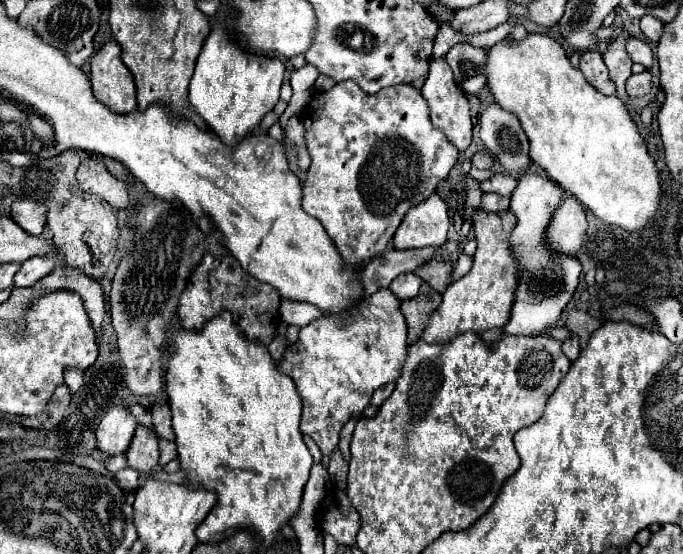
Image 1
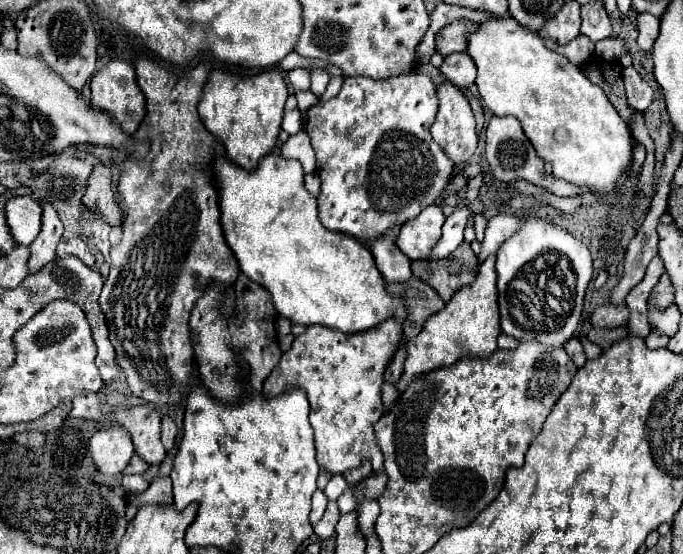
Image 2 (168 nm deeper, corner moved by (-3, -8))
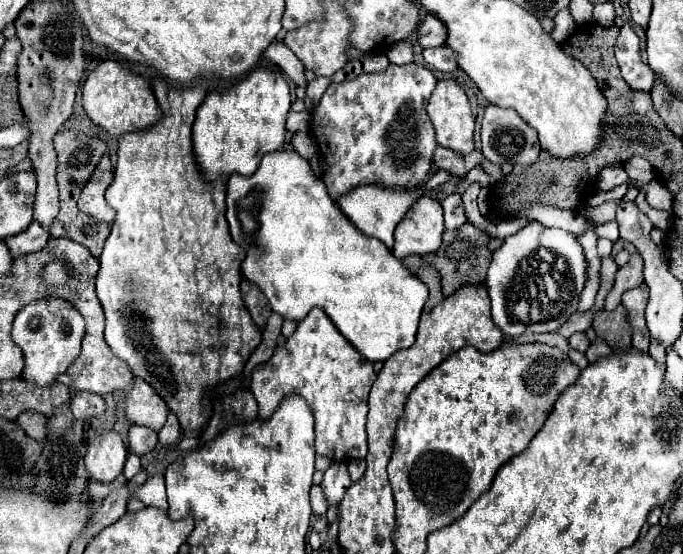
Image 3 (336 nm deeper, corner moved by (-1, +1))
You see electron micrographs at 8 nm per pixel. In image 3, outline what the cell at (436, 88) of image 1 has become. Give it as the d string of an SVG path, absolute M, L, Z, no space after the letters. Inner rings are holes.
M453 79L437 81L427 103L427 115L435 127L437 143L457 153L473 151L475 119L465 91Z

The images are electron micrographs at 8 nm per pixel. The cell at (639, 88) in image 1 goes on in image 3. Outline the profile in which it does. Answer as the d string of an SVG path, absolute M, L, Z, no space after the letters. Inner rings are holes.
M629 23L621 27L621 33L615 43L615 59L619 63L621 75L629 87L637 91L651 91L655 73L639 57L639 37Z

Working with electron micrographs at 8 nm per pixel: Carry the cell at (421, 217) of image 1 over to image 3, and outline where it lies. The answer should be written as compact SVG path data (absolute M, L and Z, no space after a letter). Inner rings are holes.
M419 197L395 227L393 255L403 259L407 255L433 253L441 245L443 231L441 203L431 197Z

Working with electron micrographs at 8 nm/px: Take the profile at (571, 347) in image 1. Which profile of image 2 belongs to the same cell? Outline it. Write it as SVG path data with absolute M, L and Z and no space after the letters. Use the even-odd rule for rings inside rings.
M571 338L571 340L567 340L567 344L565 344L565 352L569 354L569 358L581 368L583 364L585 364L585 352L583 352L583 346L581 346L581 342L579 342L579 338Z

